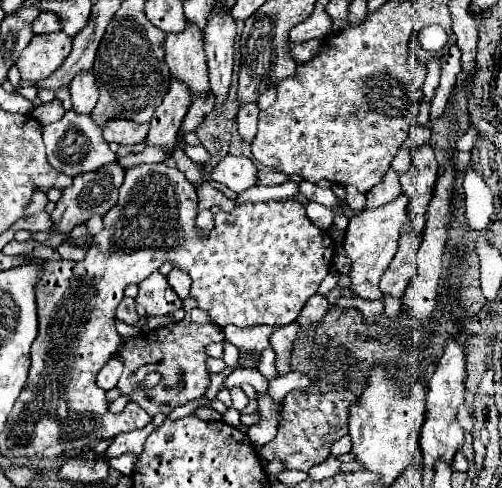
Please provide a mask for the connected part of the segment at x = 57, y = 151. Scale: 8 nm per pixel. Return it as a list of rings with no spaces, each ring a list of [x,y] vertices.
[[[67,111],[61,121],[55,121],[51,125],[43,127],[43,141],[45,141],[45,147],[47,147],[47,161],[57,171],[61,171],[69,177],[83,175],[83,173],[89,173],[89,171],[97,171],[99,167],[117,161],[115,153],[109,149],[109,143],[103,139],[101,129],[97,129],[97,125],[93,125],[89,115],[81,117],[81,115]]]

